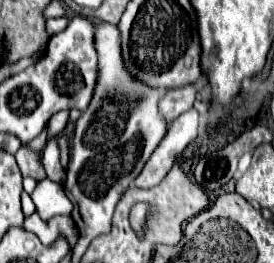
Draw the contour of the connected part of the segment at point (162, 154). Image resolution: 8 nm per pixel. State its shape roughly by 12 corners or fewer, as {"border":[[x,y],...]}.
{"border":[[197,110],[169,124],[135,186],[153,188],[197,138]]}

